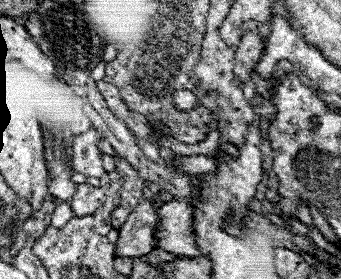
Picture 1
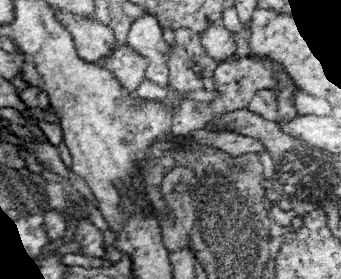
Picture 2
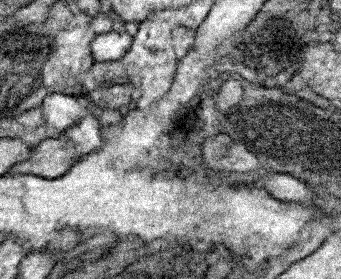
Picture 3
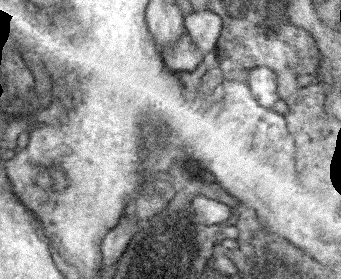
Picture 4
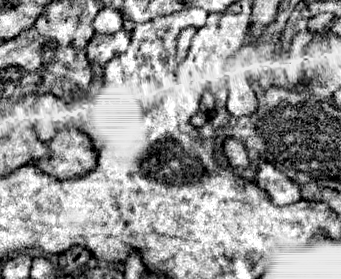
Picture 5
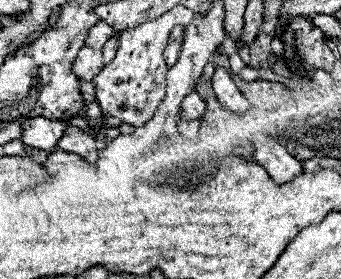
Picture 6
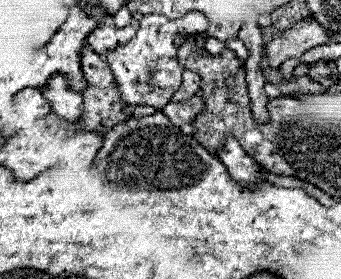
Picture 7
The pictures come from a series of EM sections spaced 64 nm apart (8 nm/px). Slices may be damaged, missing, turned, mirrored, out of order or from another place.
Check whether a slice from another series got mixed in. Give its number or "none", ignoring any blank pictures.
none

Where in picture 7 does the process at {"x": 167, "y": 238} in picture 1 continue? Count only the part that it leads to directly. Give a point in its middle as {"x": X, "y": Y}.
{"x": 66, "y": 104}

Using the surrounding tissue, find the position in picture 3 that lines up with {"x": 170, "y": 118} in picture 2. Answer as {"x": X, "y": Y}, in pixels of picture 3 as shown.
{"x": 148, "y": 126}

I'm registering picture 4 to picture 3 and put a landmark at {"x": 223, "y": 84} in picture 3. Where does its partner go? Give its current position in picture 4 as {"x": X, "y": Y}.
{"x": 224, "y": 207}

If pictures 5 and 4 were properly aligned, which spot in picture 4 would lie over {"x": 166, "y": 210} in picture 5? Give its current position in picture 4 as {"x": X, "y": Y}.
{"x": 105, "y": 128}

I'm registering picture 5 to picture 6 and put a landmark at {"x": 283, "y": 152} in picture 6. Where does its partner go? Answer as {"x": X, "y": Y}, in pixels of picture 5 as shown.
{"x": 278, "y": 172}

